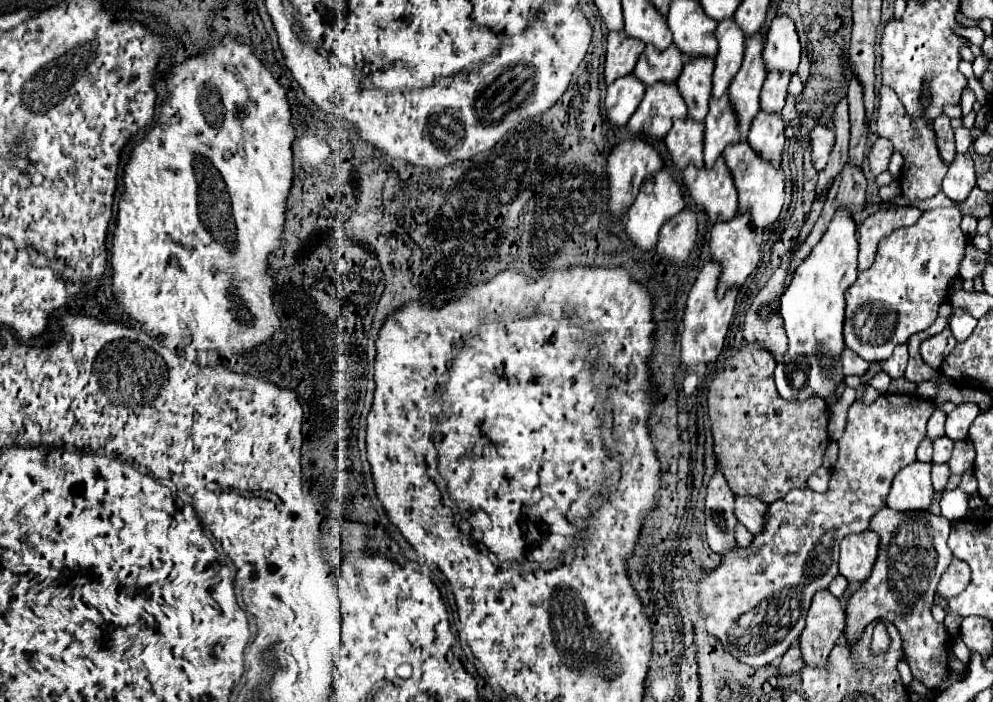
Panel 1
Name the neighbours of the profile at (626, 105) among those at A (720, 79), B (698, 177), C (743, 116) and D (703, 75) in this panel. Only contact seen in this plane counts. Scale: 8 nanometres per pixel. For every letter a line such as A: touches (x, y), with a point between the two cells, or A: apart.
A: apart
B: apart
C: apart
D: apart

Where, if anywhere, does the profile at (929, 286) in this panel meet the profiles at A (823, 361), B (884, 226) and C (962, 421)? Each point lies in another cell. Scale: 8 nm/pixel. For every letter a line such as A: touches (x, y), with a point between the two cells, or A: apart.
A: touches (845, 309)
B: touches (885, 237)
C: apart

